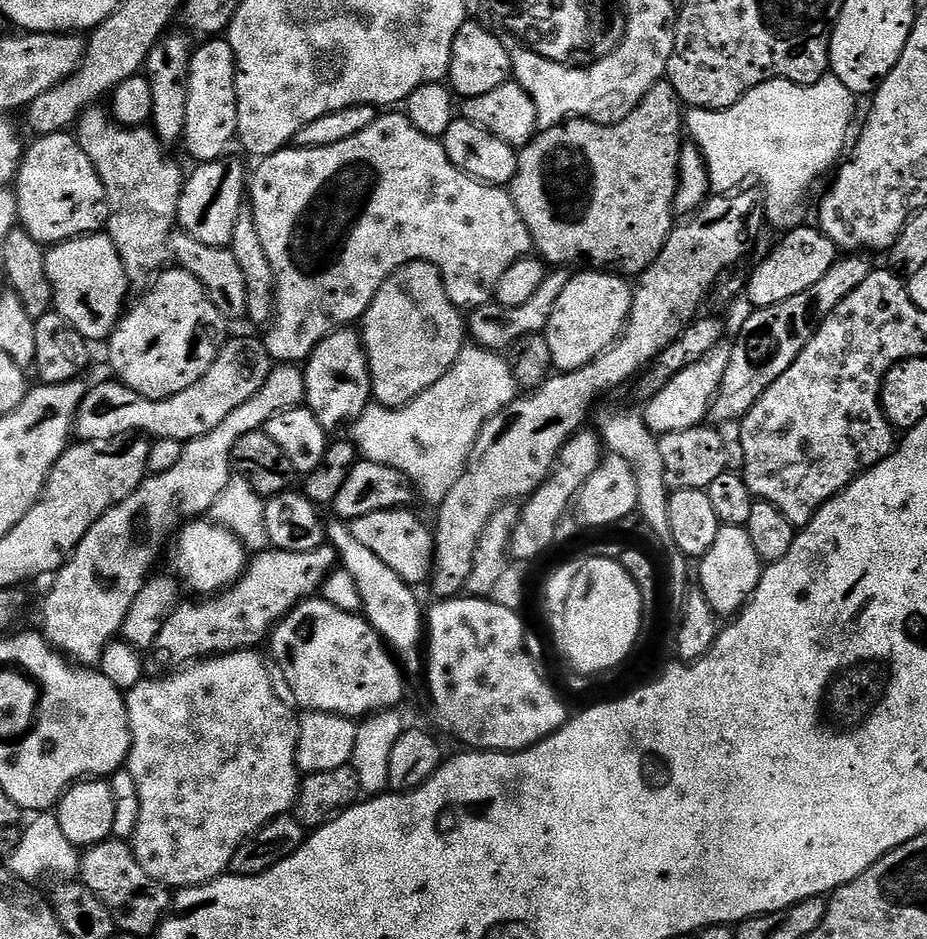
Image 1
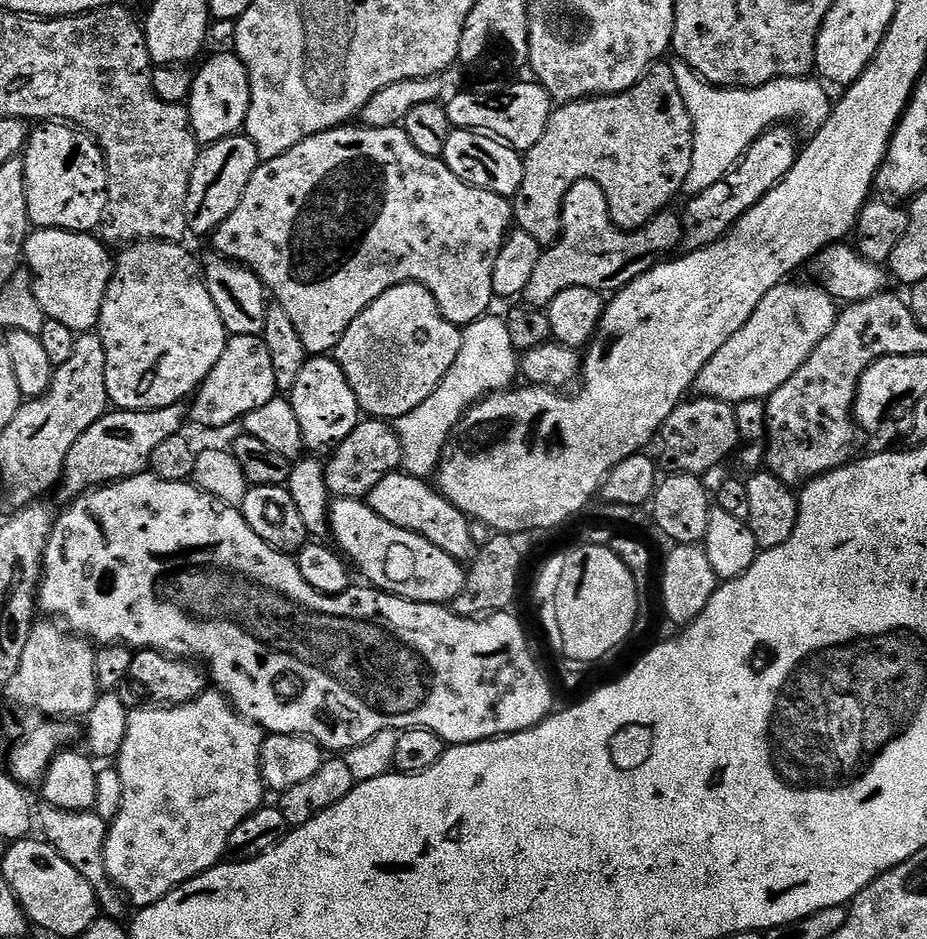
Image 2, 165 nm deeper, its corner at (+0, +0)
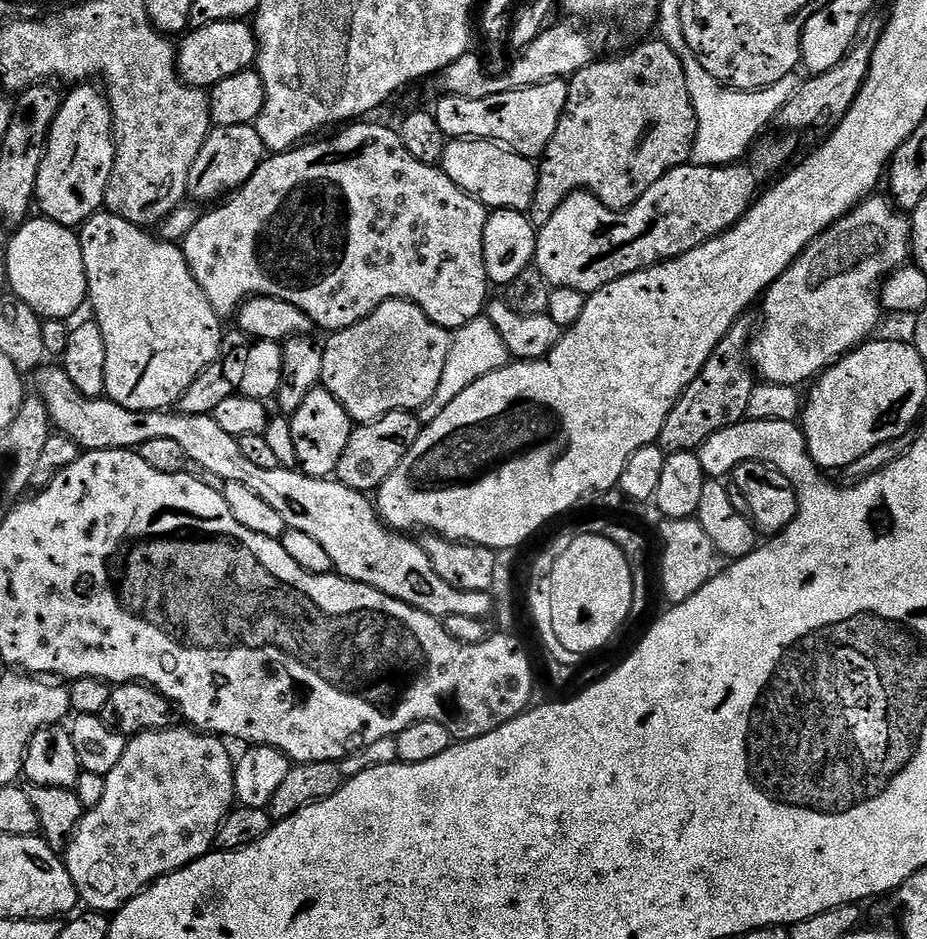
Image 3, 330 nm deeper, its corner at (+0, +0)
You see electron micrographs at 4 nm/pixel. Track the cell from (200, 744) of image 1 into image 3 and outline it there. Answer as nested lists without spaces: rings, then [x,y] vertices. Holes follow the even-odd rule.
[[[173,726],[170,728],[159,728],[157,732],[143,732],[128,740],[126,750],[122,754],[122,759],[110,774],[104,777],[106,782],[106,794],[102,794],[102,802],[98,806],[87,809],[84,818],[76,827],[74,835],[66,844],[66,863],[70,870],[70,878],[74,878],[74,886],[78,890],[81,901],[93,912],[103,912],[105,914],[115,914],[124,905],[132,901],[136,895],[149,888],[154,881],[160,880],[163,876],[169,876],[172,872],[177,872],[179,868],[184,868],[187,864],[193,864],[195,860],[200,860],[203,856],[213,851],[216,843],[216,835],[222,826],[222,822],[228,817],[236,804],[236,791],[234,790],[234,774],[236,765],[234,756],[228,753],[228,748],[223,739],[215,734],[199,731],[191,726]]]

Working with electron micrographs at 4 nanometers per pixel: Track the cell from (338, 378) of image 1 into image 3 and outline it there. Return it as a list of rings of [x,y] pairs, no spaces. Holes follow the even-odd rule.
[[[321,386],[310,390],[302,406],[298,406],[298,410],[290,419],[294,450],[298,450],[296,463],[299,471],[319,480],[331,477],[338,466],[338,458],[342,458],[342,450],[346,450],[346,442],[350,442],[354,427],[354,421],[346,414],[342,402],[338,402],[338,398],[330,394],[330,390]]]

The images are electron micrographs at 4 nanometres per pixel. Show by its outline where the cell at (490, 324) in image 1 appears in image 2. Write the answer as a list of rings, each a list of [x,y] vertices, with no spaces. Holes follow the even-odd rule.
[[[579,180],[578,182],[574,182],[570,186],[570,190],[564,199],[564,205],[562,206],[562,231],[560,238],[555,244],[545,247],[543,251],[541,251],[538,267],[534,269],[534,274],[530,277],[530,282],[526,282],[526,290],[524,291],[523,299],[527,301],[531,307],[544,310],[547,309],[550,302],[554,302],[554,298],[558,298],[558,294],[562,294],[562,290],[570,290],[577,286],[581,288],[589,288],[590,290],[594,290],[601,294],[615,293],[617,290],[626,287],[632,280],[638,279],[638,277],[640,277],[644,272],[649,272],[650,269],[655,268],[656,265],[661,263],[661,261],[663,261],[669,254],[675,253],[677,251],[677,249],[675,250],[676,247],[678,249],[681,247],[684,231],[682,230],[680,221],[681,217],[677,215],[677,213],[675,216],[675,214],[672,213],[672,210],[665,210],[659,212],[659,214],[656,215],[645,228],[635,228],[632,232],[625,232],[623,228],[619,228],[618,225],[614,223],[612,215],[608,213],[606,194],[602,190],[602,186],[598,186],[598,182],[594,182],[593,180]]]

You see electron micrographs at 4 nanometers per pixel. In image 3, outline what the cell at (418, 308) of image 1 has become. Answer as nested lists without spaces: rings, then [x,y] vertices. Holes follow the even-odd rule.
[[[387,300],[378,306],[366,318],[341,332],[333,332],[327,337],[328,344],[323,345],[321,385],[346,410],[346,414],[356,424],[368,424],[382,418],[388,412],[410,412],[426,406],[438,390],[438,381],[442,378],[442,369],[446,367],[446,358],[450,355],[452,332],[435,324],[419,306],[409,300]]]

